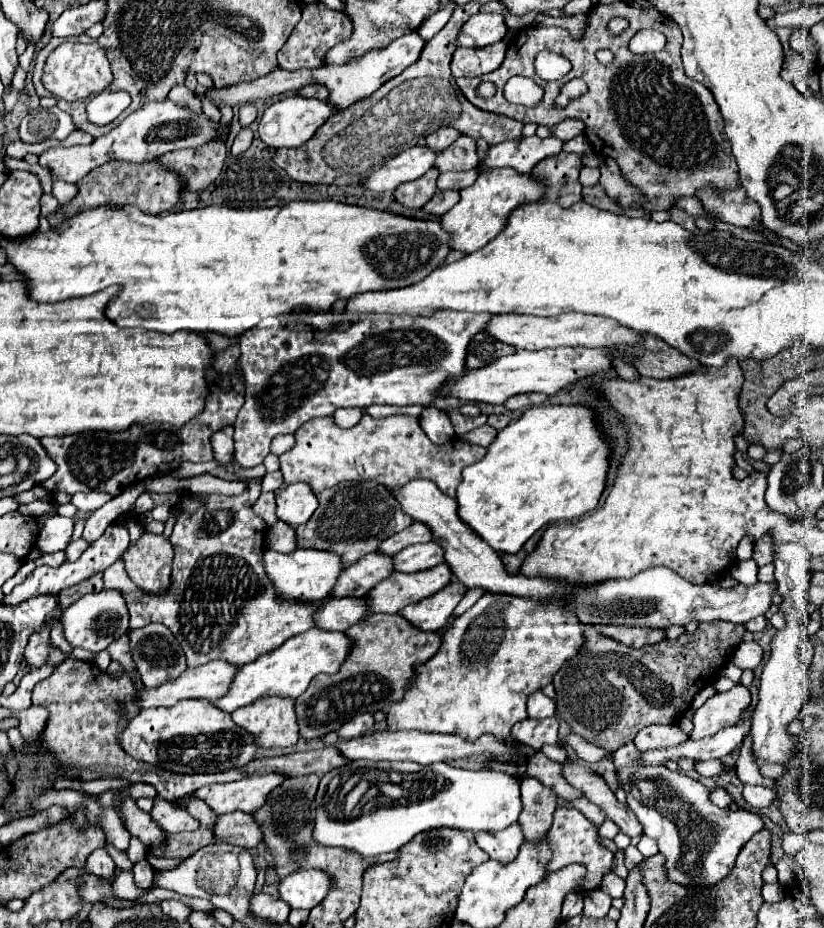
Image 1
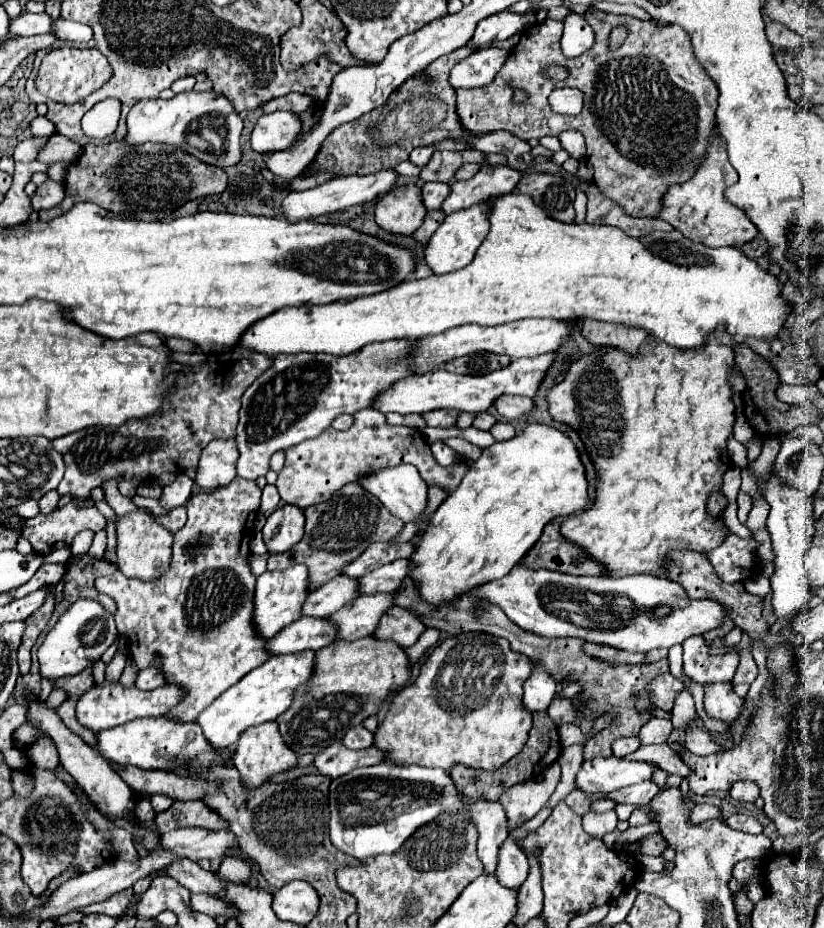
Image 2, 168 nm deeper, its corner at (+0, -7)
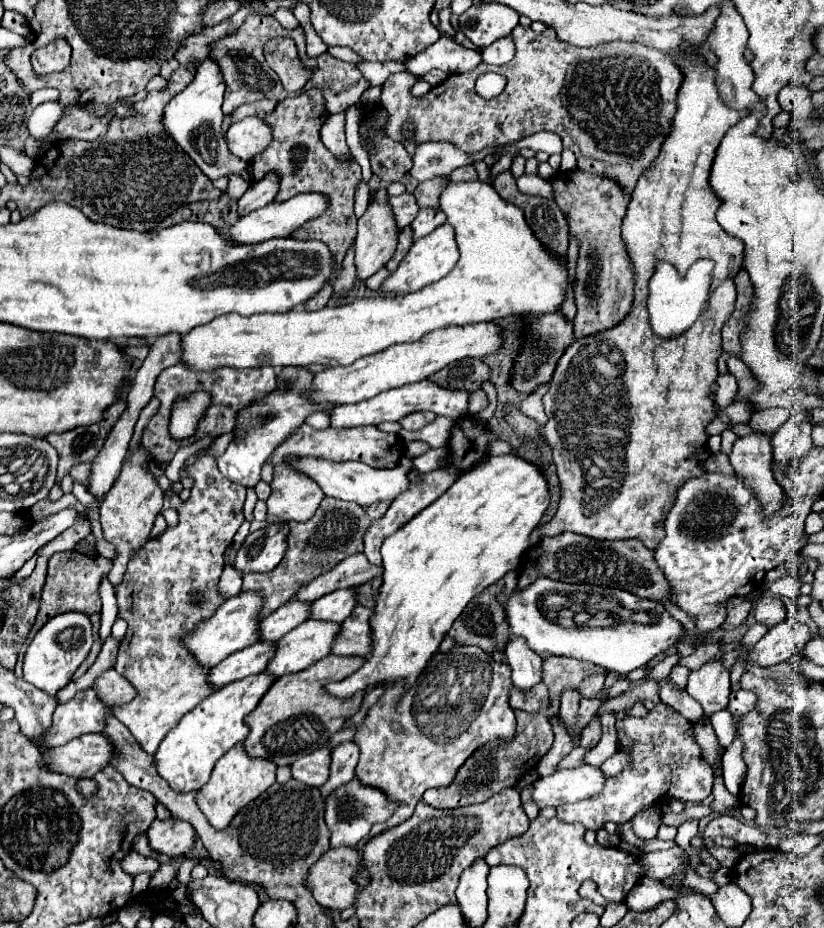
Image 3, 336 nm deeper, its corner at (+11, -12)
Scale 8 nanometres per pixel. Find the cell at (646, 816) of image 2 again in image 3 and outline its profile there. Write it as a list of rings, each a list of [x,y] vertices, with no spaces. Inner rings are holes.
[[[654,802],[650,806],[644,806],[644,810],[630,820],[630,826],[638,838],[650,840],[656,836],[660,820],[662,820],[662,808],[660,808],[660,802]]]

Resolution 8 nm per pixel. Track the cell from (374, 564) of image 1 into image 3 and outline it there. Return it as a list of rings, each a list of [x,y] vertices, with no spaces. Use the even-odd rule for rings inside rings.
[[[290,600],[288,604],[280,606],[276,612],[272,612],[268,618],[260,622],[262,640],[280,640],[286,632],[308,620],[310,612],[312,612],[312,602]]]

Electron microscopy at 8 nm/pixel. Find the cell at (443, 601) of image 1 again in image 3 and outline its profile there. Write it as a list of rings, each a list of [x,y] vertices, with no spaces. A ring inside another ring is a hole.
[[[356,606],[352,616],[342,622],[340,636],[332,646],[332,654],[340,656],[368,656],[372,650],[372,610]]]

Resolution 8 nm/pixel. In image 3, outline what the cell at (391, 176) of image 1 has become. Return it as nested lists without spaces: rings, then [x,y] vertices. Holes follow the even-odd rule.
[[[306,192],[306,194],[298,194],[292,200],[284,200],[284,202],[272,202],[260,210],[254,210],[252,214],[242,216],[232,230],[228,232],[228,238],[232,242],[244,242],[244,244],[256,244],[268,238],[284,238],[290,236],[292,232],[296,232],[304,222],[314,220],[318,216],[322,216],[328,210],[328,196],[320,194],[320,192]]]

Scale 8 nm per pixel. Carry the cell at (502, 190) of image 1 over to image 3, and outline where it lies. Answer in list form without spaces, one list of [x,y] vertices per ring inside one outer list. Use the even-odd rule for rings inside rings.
[[[446,222],[442,226],[438,226],[434,232],[430,232],[428,236],[424,236],[422,240],[416,240],[412,244],[412,248],[408,250],[406,258],[400,262],[400,268],[396,272],[392,272],[380,286],[380,290],[384,292],[392,292],[392,294],[408,294],[408,292],[416,292],[440,278],[444,278],[448,272],[452,272],[452,268],[458,262],[458,246],[456,246],[456,238],[454,238],[454,228]]]

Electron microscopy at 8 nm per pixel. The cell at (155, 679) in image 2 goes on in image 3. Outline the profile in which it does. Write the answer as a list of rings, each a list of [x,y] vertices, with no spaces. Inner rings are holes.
[[[116,670],[104,672],[100,676],[100,680],[94,682],[92,688],[98,692],[98,696],[104,702],[110,702],[112,706],[126,704],[128,700],[132,700],[136,696],[136,688],[122,674],[118,674]]]

